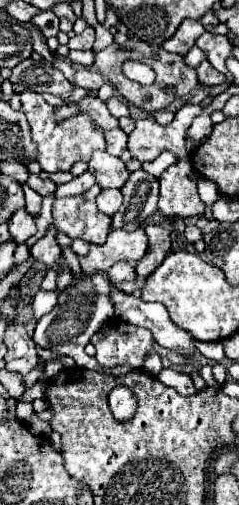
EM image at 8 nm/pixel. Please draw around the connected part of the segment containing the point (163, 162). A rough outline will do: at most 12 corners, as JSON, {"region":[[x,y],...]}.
{"region":[[164,151],[153,163],[143,163],[142,169],[161,177],[169,165],[177,163],[175,155]]}

